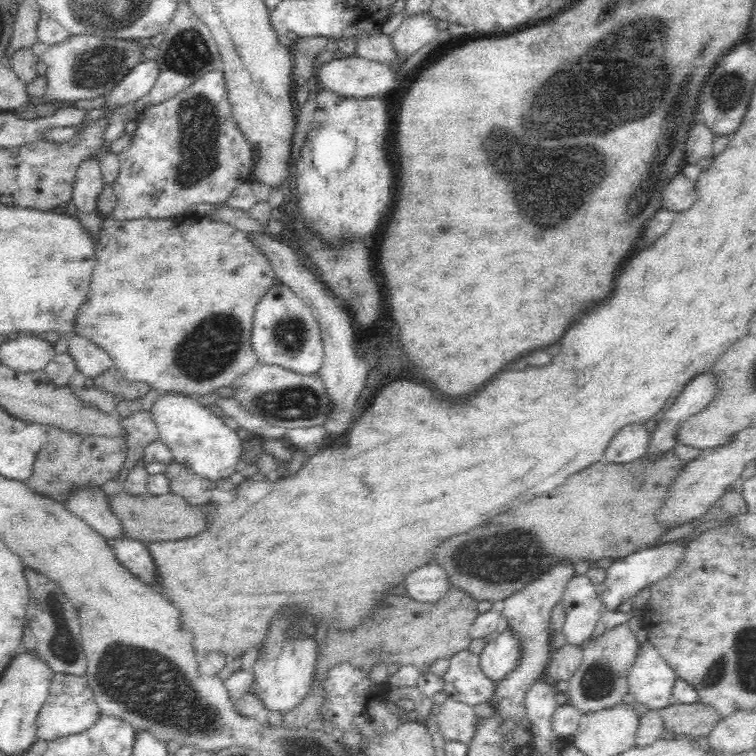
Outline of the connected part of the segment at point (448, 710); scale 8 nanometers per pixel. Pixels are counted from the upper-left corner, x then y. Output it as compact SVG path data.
M448 697L437 714L437 724L440 728L440 735L446 740L455 740L470 743L476 736L478 720L476 708L456 699Z

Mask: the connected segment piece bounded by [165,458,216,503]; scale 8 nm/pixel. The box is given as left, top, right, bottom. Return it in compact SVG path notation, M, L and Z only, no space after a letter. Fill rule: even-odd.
M172 458L167 462L166 476L169 492L184 495L190 503L208 503L216 488L213 481L194 474L189 468Z

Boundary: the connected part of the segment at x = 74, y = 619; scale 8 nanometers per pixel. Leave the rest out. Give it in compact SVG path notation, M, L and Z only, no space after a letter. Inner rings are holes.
M25 567L24 575L29 587L29 605L25 612L26 622L20 651L32 653L36 659L48 665L52 673L84 676L88 669L88 660L83 650L81 628L75 608L60 587L46 579L42 573Z

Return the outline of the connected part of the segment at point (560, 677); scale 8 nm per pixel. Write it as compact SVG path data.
M566 643L558 649L553 648L547 664L548 669L544 672L545 678L553 683L568 681L582 662L583 649L580 646Z

